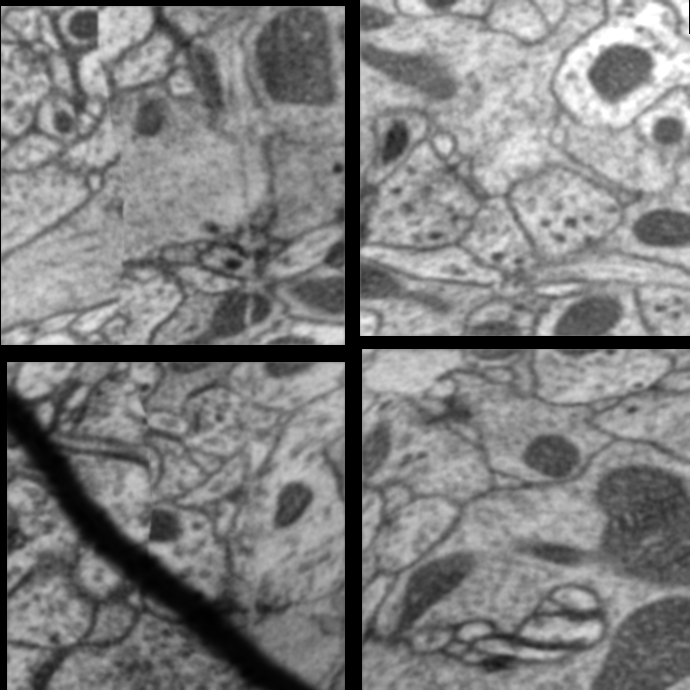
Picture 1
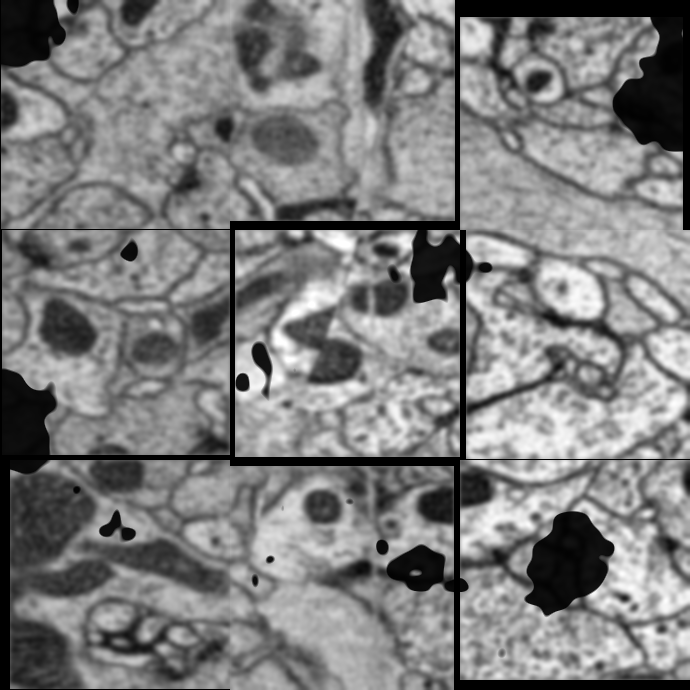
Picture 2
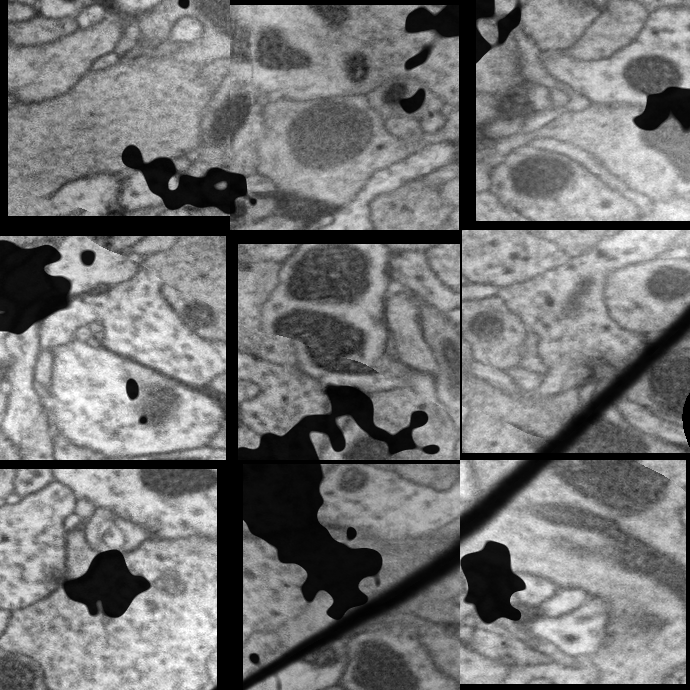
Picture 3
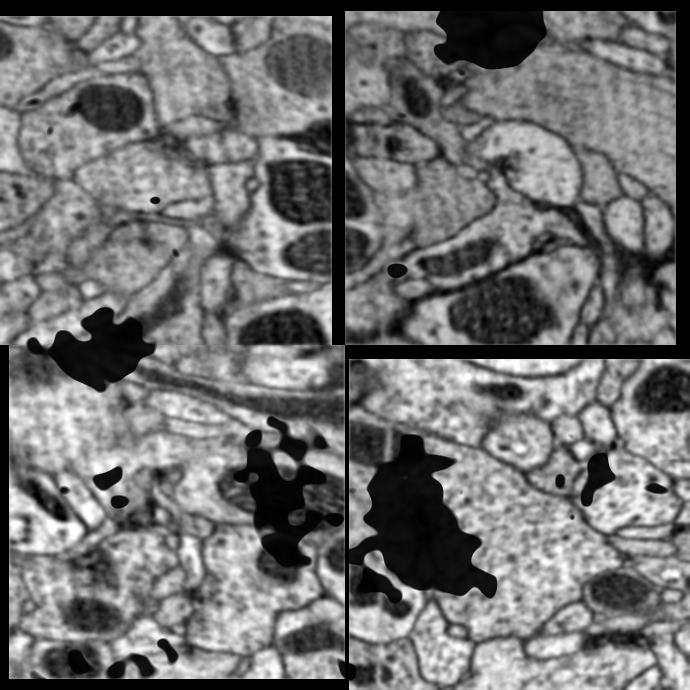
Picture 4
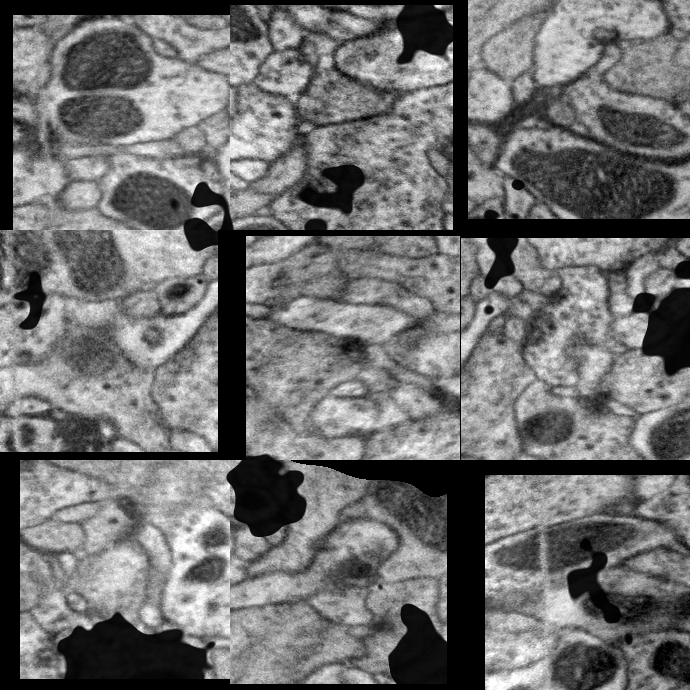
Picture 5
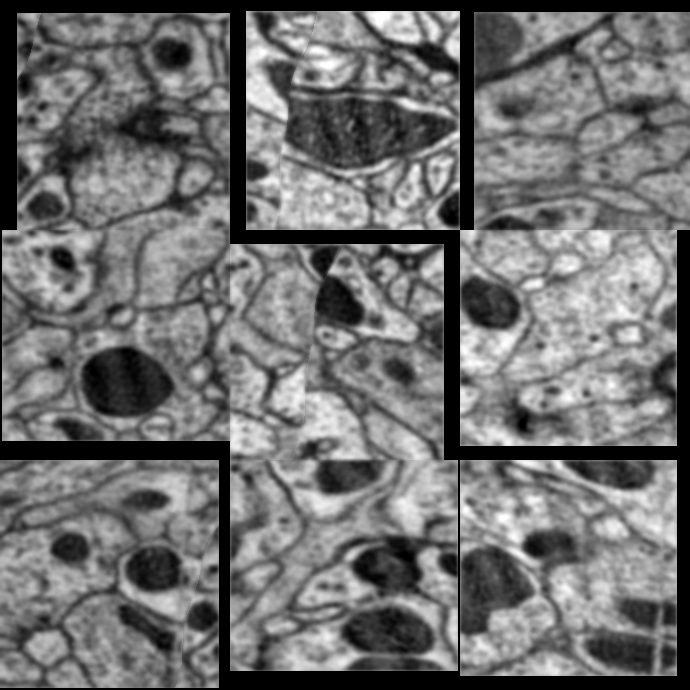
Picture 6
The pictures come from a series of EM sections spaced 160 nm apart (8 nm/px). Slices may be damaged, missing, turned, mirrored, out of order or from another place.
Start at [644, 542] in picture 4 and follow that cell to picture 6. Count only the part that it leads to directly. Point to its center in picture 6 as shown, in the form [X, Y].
[177, 57]

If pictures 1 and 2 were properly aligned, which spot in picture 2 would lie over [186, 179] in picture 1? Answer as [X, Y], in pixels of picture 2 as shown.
[416, 166]

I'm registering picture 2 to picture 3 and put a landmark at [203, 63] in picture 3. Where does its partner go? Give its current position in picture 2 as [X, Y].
[410, 118]

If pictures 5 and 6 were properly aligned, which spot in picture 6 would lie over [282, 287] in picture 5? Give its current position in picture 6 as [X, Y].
[661, 391]

